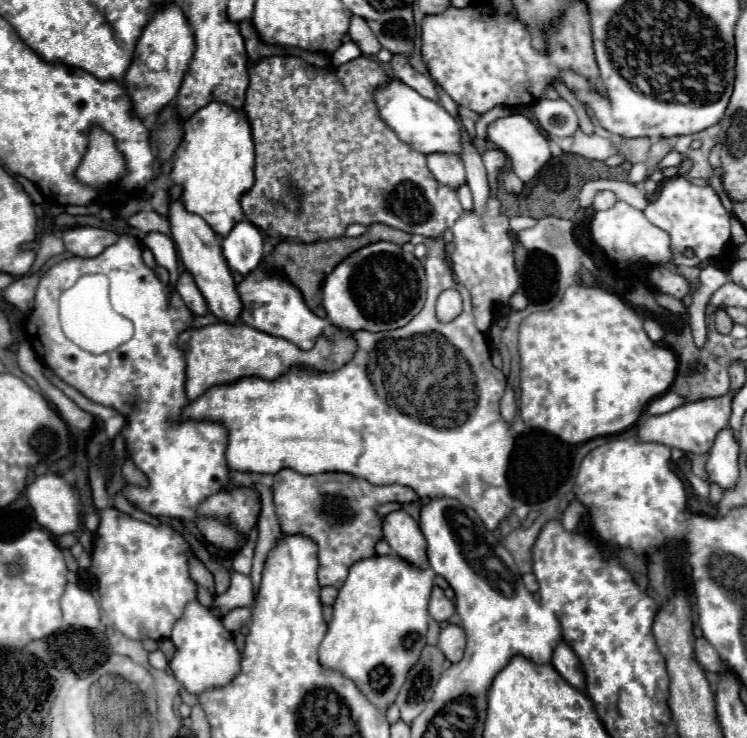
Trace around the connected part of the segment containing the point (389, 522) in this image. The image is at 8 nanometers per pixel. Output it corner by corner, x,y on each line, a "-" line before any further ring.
397,509
383,519
383,537
395,555
403,557
415,567
427,567
425,539
417,521
407,511

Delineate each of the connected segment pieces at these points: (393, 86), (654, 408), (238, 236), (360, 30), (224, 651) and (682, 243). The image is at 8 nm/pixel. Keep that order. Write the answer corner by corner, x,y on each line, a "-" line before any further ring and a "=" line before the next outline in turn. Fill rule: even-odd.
391,79
383,89
377,91
377,107
381,119
399,135
401,141
411,145
415,151
431,155
431,153
449,153
461,157
463,139
461,129
455,117
451,117
441,105
421,97
415,89
405,85
399,79
=
667,391
667,393
663,393
663,395
657,397
657,399
653,399
653,401
647,405
645,417
649,417
649,415
661,415
661,413
665,413
665,411
673,411
675,407
681,407
683,403
685,403
683,397
679,397
679,395
673,393
673,391
=
247,219
239,221
221,241
229,267
233,271
239,271
241,275
257,269
263,257
263,241
263,235
253,223
249,223
=
353,17
349,35
351,35
351,41
363,51
363,55
377,55
381,51
381,43
377,43
377,37
373,35
373,31
369,31
369,25
365,23
365,19
=
197,599
187,603
181,619
173,627
171,641
175,645
175,655
169,663
173,677
193,695
231,683
241,669
241,653
231,631
227,631
223,621
217,619
211,609
201,605
=
675,177
661,183
661,189
643,211
645,217
665,229
671,235
671,247
673,247
673,263
679,265
703,265
717,257
721,257
727,251
727,241
731,239
729,231
729,215
721,201
717,201
715,191
707,187
697,187
689,183
685,177

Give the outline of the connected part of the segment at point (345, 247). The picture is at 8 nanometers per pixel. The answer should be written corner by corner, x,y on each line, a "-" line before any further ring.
373,223
373,225
369,225
367,231
365,231
363,235
359,235
359,237
345,237
345,235
343,235
343,237
337,237
337,239
315,241
315,243
281,241
281,243
275,245
271,257
265,259
263,265
269,267
269,269
273,269
273,271
283,271
285,277
287,277
289,281
293,281
293,283
301,289
301,293
303,293
307,305
311,307
311,311
313,311
315,315
319,315
319,317
325,317
325,309
323,309
323,305
321,305
321,287
323,287
325,277
337,267
337,263
341,263
347,255
351,255
353,251
357,251
357,249
369,245
369,243
375,243
375,241
391,241
391,243
403,245
403,243
407,243
409,239
411,239
411,235
405,233
405,231
391,229
391,227
387,227
387,225
383,225
383,223

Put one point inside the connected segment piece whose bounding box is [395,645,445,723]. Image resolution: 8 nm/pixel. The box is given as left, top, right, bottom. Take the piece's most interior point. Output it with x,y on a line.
421,681

